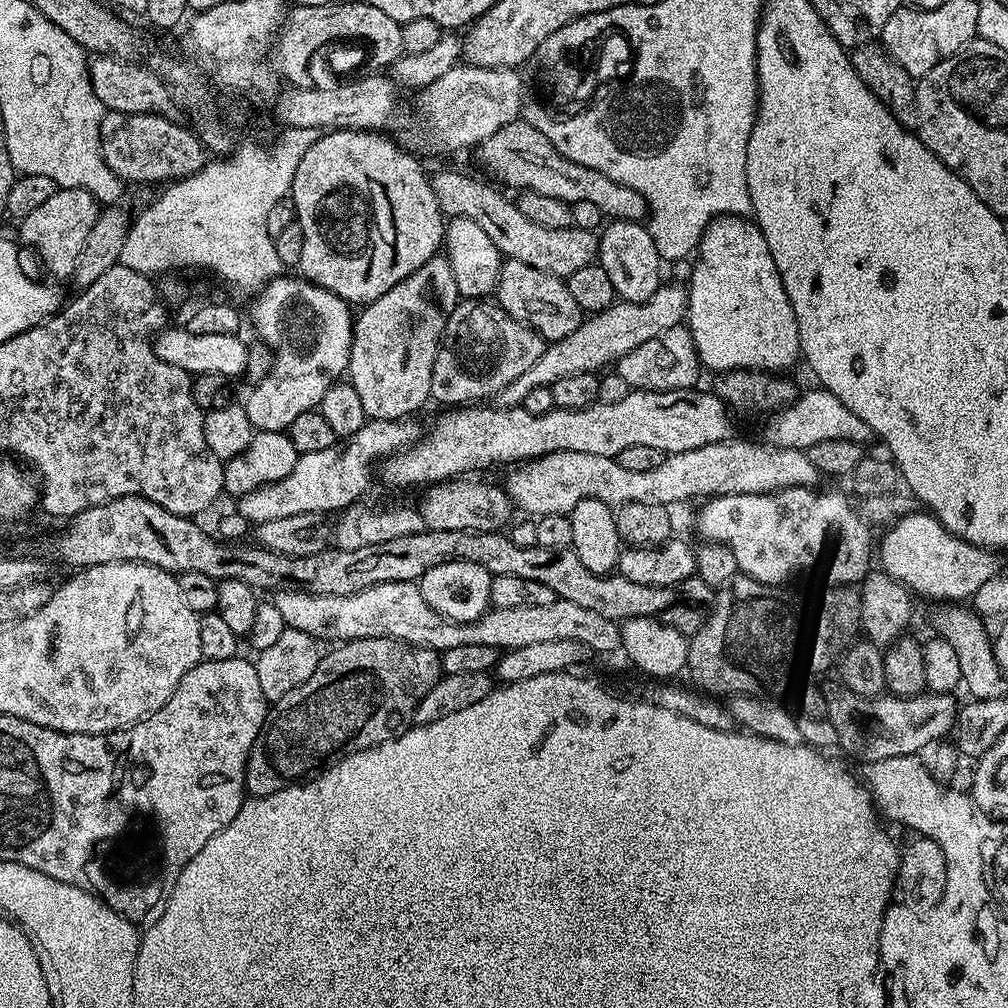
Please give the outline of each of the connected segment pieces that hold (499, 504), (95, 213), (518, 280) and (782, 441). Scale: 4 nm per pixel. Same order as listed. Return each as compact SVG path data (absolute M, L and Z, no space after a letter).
M453 478L431 485L424 496L424 501L418 504L418 511L423 527L430 532L442 530L458 530L459 532L498 532L513 519L514 505L503 487L496 484L483 484L480 478Z
M57 188L43 206L37 206L24 220L19 221L21 245L29 244L40 260L56 276L73 275L76 260L82 254L87 235L97 222L102 205L81 188Z
M505 259L501 263L494 300L502 310L506 310L506 314L529 324L545 342L566 338L566 334L573 332L582 319L578 302L574 302L567 283L561 277L517 260Z
M813 387L813 392L801 391L800 396L793 404L771 413L767 417L768 429L765 430L763 439L774 448L799 448L806 450L810 446L818 446L818 442L830 442L831 440L849 440L855 444L863 445L864 440L873 439L872 431L834 394L830 394L825 388Z

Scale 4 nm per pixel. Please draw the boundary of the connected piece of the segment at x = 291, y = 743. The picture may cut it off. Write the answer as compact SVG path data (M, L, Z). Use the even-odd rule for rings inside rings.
M362 638L361 640L343 641L339 646L333 648L336 648L333 652L325 651L321 655L318 670L314 670L314 674L310 674L310 678L306 678L306 682L302 682L302 686L294 686L294 690L290 690L290 694L282 694L282 698L275 700L269 707L268 717L264 719L262 730L250 750L250 758L246 762L244 771L244 787L249 797L269 796L278 790L288 788L291 784L299 784L320 775L321 772L331 768L340 760L346 759L350 754L372 748L375 744L385 744L388 740L395 740L397 736L401 736L402 733L409 730L416 714L416 707L442 677L441 653L435 652L433 648L423 648L421 644L407 644L404 640L394 638Z

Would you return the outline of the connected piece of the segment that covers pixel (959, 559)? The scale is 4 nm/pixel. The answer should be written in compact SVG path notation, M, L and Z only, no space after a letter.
M913 510L907 516L900 517L885 532L888 533L885 534L884 541L881 544L879 541L878 544L879 567L917 597L925 596L928 600L936 600L935 602L971 601L972 595L979 588L985 587L991 581L988 579L1000 568L996 561L997 553L993 549L980 548L977 544L966 542L961 536L955 536L944 528L935 515L922 510Z

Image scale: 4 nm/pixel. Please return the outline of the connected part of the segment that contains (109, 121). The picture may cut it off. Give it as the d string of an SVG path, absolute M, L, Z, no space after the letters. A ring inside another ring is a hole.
M105 111L104 121L100 124L100 153L102 158L106 162L106 166L110 166L110 170L115 176L120 177L121 181L127 182L128 180L132 184L160 184L163 185L165 182L175 182L177 180L184 179L185 176L192 175L194 171L194 163L192 164L192 140L194 144L194 136L188 132L184 132L184 128L180 124L175 124L174 121L168 120L167 115L157 114L154 112L139 112L138 114L130 114L129 112L109 112Z

